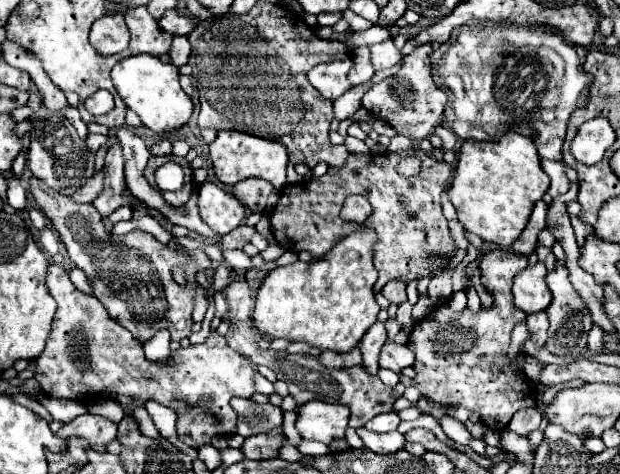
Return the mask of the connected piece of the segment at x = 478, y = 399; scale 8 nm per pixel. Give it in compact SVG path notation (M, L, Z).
M494 249L494 251L486 253L480 261L482 283L486 285L488 291L492 291L494 307L492 309L480 309L480 313L476 313L476 315L470 309L454 315L447 304L439 305L431 315L436 321L432 317L418 321L414 325L414 329L410 333L410 341L408 341L408 349L412 349L416 355L414 387L426 399L440 403L444 407L464 405L468 411L476 411L480 415L480 421L488 429L494 429L494 431L504 431L516 411L534 407L534 403L536 403L534 391L528 385L522 371L510 367L508 359L506 359L506 349L510 345L510 335L512 335L514 325L518 321L526 321L526 317L528 317L522 309L516 309L516 305L512 305L512 281L516 277L516 273L520 269L526 269L526 267L528 267L528 259L522 255L514 255L512 251Z

